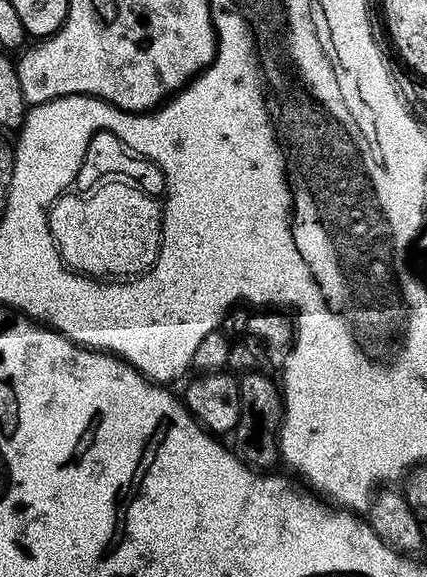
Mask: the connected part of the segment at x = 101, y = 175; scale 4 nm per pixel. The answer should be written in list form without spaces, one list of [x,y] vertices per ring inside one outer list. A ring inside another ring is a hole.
[[[110,131],[88,132],[90,146],[86,150],[86,158],[78,170],[75,180],[64,180],[64,188],[48,200],[48,208],[44,208],[44,228],[48,228],[48,240],[52,240],[52,248],[56,248],[56,260],[60,260],[60,268],[64,272],[80,272],[94,280],[119,282],[135,276],[153,275],[154,262],[160,260],[160,224],[168,216],[168,200],[160,198],[160,190],[164,188],[162,180],[154,170],[148,170],[148,160],[136,158],[136,146],[120,144],[118,138]],[[106,182],[124,184],[144,198],[152,200],[154,206],[140,206],[138,210],[104,210],[106,222],[100,224],[98,232],[56,232],[52,228],[52,212],[56,210],[60,196],[80,198],[92,192],[94,186],[106,186]]]

